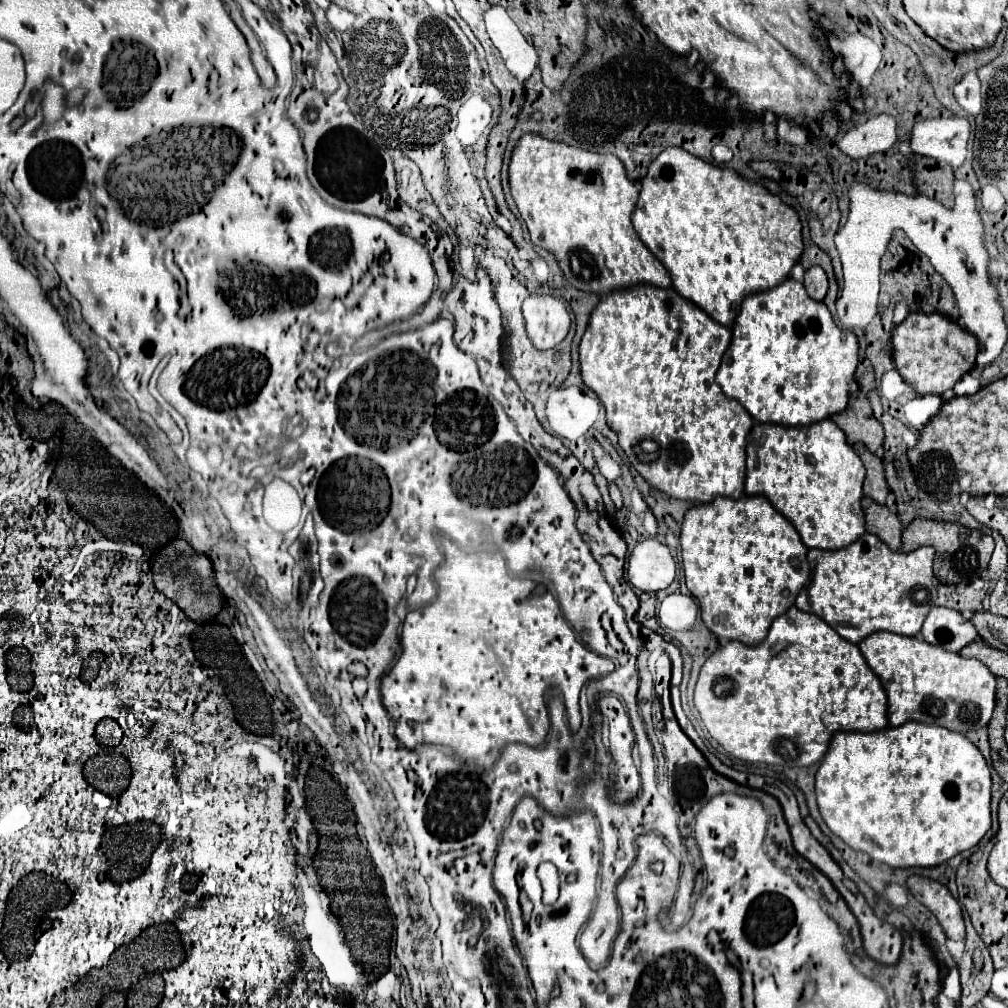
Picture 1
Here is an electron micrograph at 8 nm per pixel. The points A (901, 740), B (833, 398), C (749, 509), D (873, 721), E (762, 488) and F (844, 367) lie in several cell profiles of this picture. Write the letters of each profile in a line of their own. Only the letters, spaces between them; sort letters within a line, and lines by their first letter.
A
B F
C
D
E

